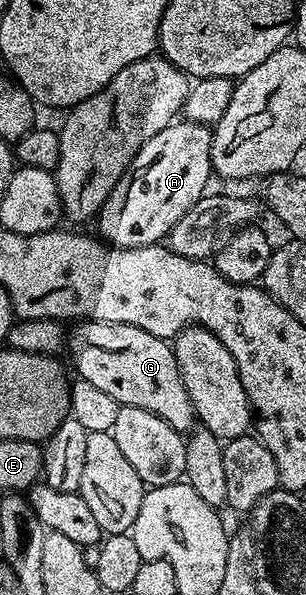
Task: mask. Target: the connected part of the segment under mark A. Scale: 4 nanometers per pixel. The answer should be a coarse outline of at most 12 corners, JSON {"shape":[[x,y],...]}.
{"shape":[[181,118],[97,213],[115,248],[162,243],[206,195],[213,134]]}

